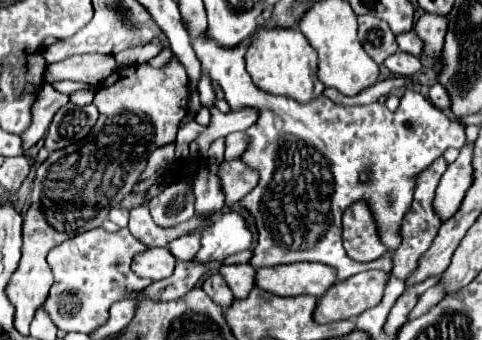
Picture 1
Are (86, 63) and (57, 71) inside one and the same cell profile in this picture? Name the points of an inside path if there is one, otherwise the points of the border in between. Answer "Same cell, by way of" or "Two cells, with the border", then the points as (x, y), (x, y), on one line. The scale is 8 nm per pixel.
Same cell, by way of (72, 71)

